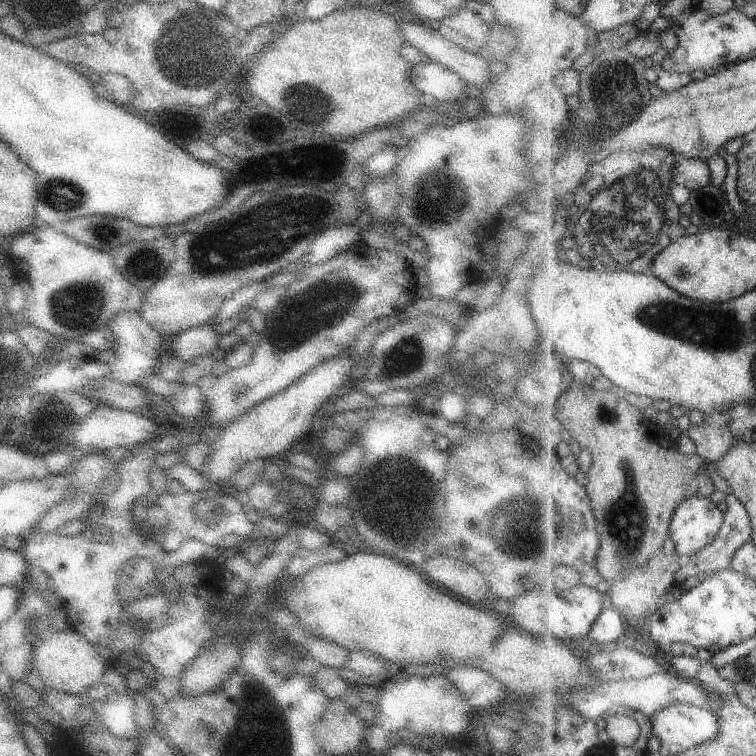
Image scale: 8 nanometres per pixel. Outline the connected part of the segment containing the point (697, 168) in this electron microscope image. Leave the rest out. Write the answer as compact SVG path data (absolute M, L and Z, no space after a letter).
M682 159L674 170L673 186L682 185L692 192L714 185L712 180L711 169L706 161Z

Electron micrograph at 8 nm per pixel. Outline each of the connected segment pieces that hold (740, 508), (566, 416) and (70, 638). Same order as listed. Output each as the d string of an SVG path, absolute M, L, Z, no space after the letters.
M735 495L727 496L728 512L725 514L725 527L722 528L721 534L717 540L714 540L713 544L705 547L702 551L699 551L696 555L684 560L684 566L681 572L678 572L676 586L682 584L688 577L700 576L704 573L708 576L717 574L719 571L724 571L732 567L736 554L746 545L754 539L754 528L751 515L748 513L746 506L742 503L742 500Z
M577 384L576 390L560 391L560 396L558 398L558 412L556 415L558 420L557 422L562 422L562 426L564 428L561 443L563 443L567 449L571 447L579 447L583 449L584 454L587 457L584 480L593 501L593 508L597 514L597 520L600 522L603 541L601 555L598 560L598 569L610 582L614 579L619 579L620 575L625 575L625 573L632 568L638 567L643 563L649 563L649 560L653 559L653 557L657 555L658 551L661 551L670 536L672 536L671 524L673 522L673 517L683 502L697 495L711 498L713 494L716 494L716 490L719 490L717 488L716 481L714 481L711 476L712 468L714 469L715 465L710 464L710 462L706 461L704 457L699 456L698 452L695 452L695 454L692 455L682 454L674 443L673 438L671 438L667 433L666 429L661 424L658 424L656 420L653 421L650 418L644 419L644 416L642 416L636 405L632 405L628 400L624 400L624 398L620 398L620 396L618 396L617 393L619 391L621 390L616 388L616 386L606 392L593 391L586 386Z
M70 627L62 632L46 631L36 645L33 666L45 687L57 692L84 695L104 680L110 662L102 658L102 653L101 649Z

